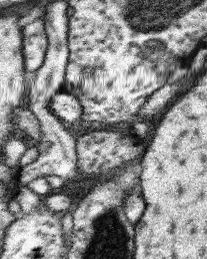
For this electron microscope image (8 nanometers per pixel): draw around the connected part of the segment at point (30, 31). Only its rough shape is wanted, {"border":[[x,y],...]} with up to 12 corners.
{"border":[[45,19],[25,26],[27,71],[44,65],[49,40]]}

